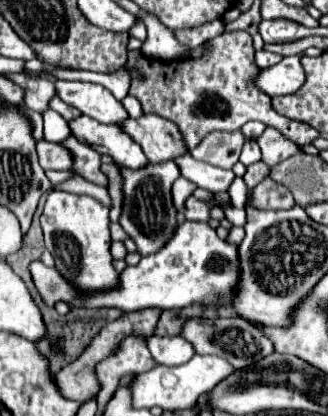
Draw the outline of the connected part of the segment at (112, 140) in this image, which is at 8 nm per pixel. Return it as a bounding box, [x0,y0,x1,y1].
[70,116,148,168]

